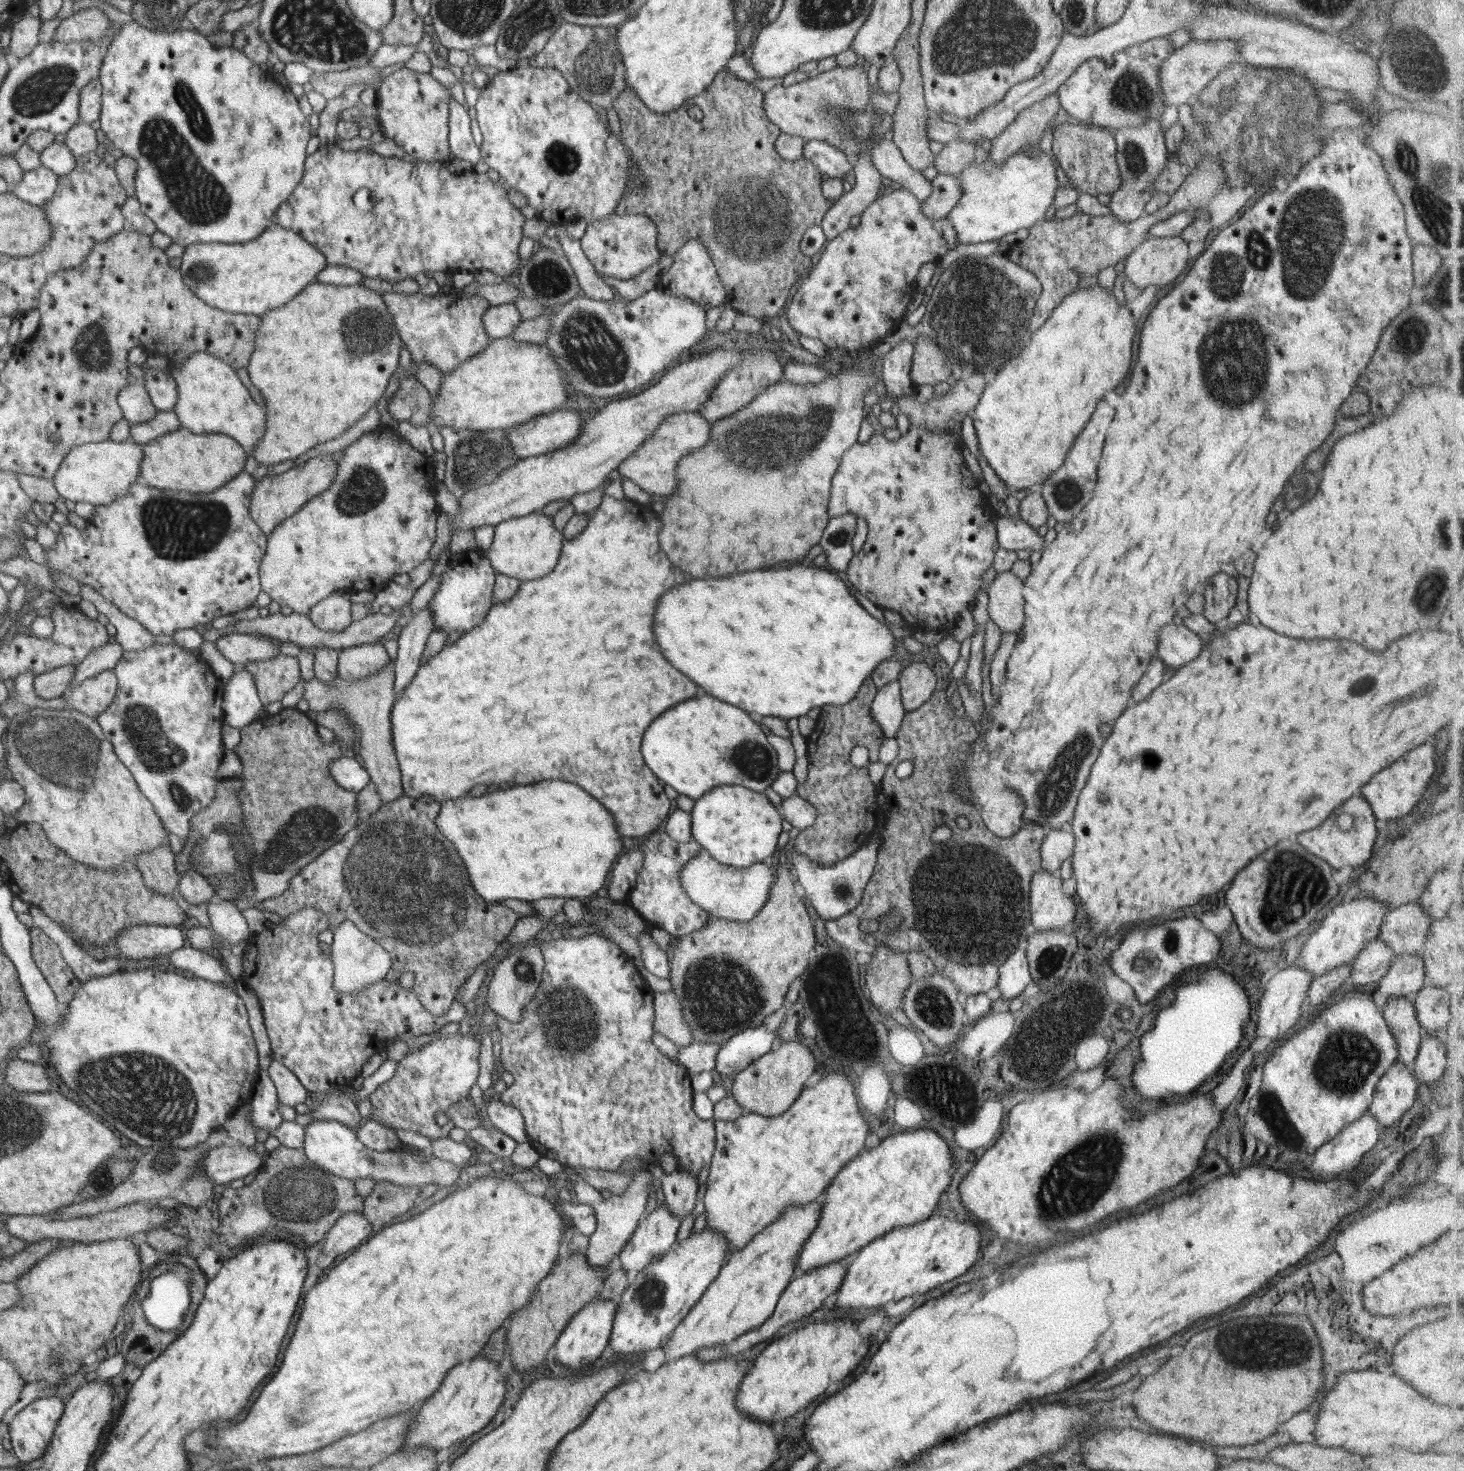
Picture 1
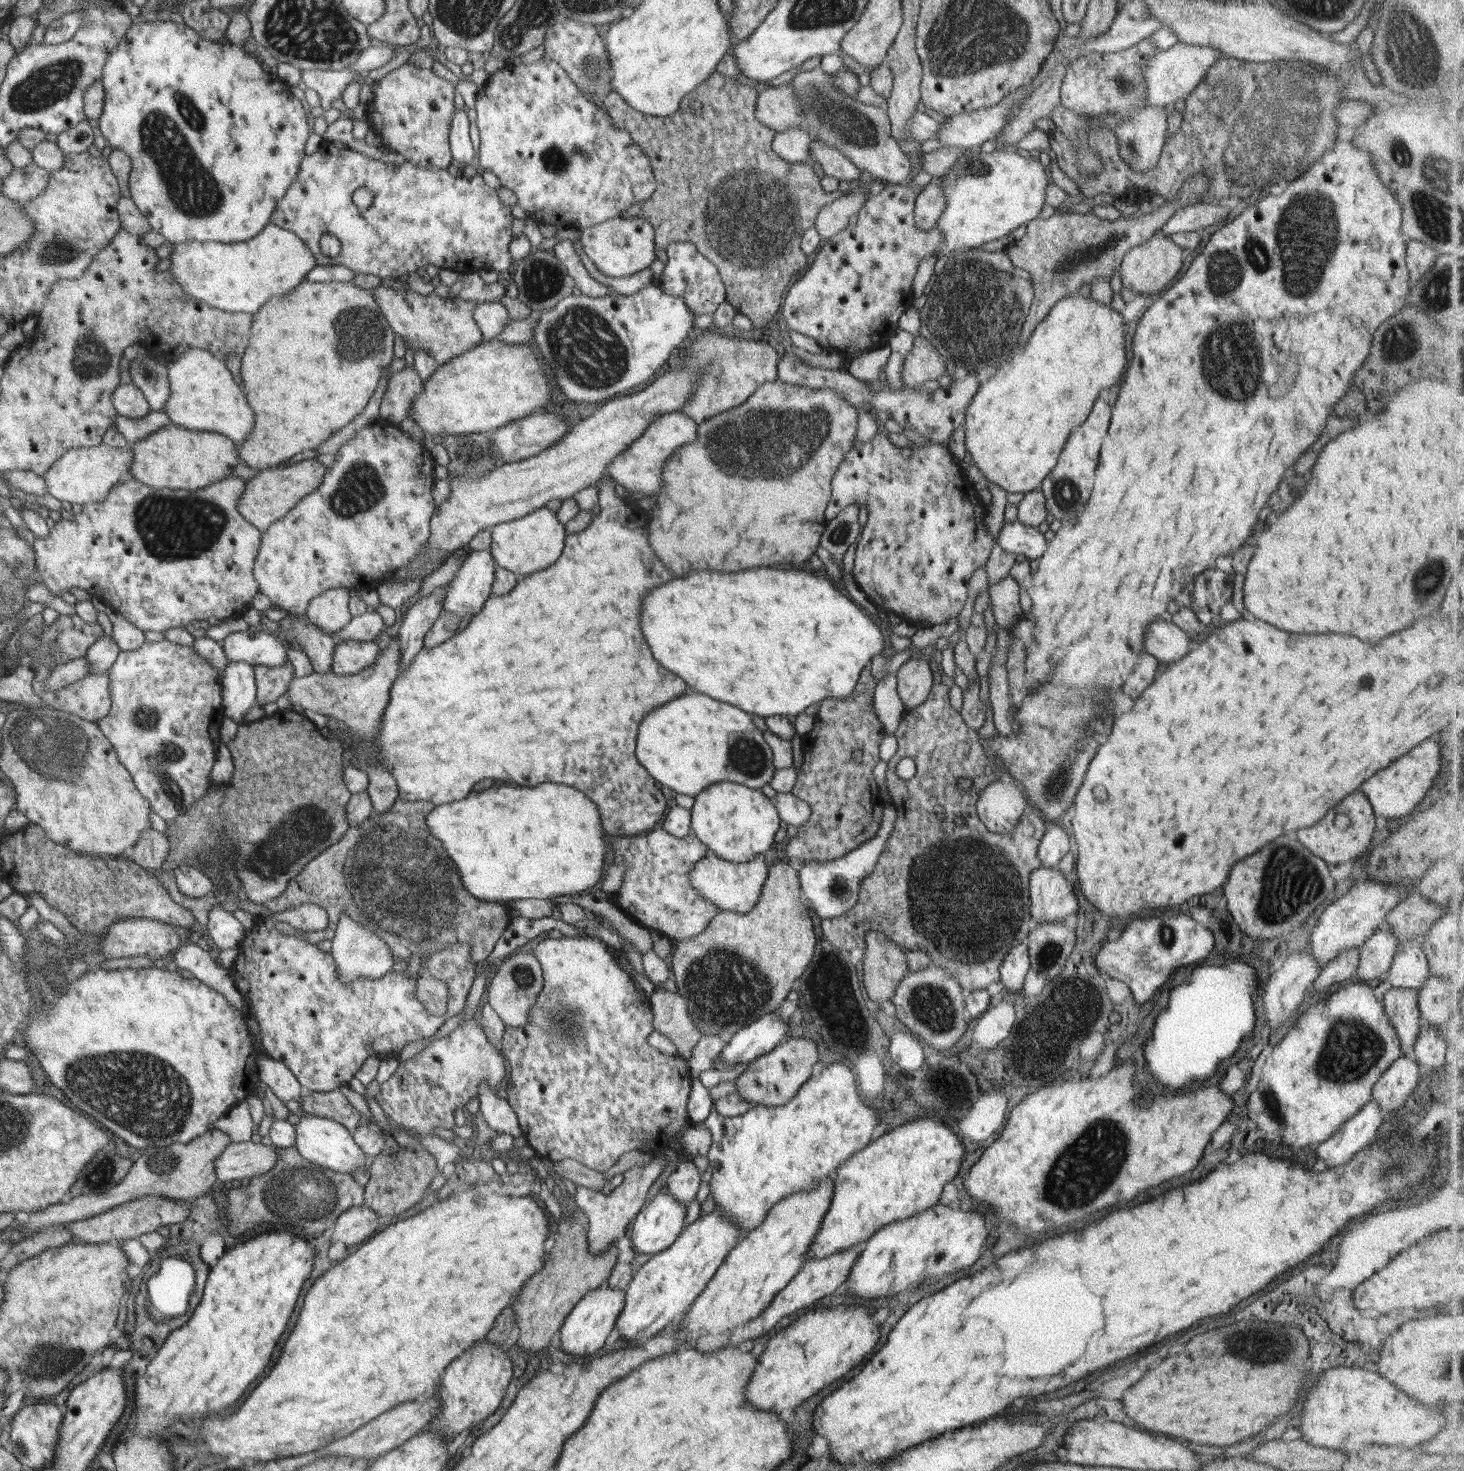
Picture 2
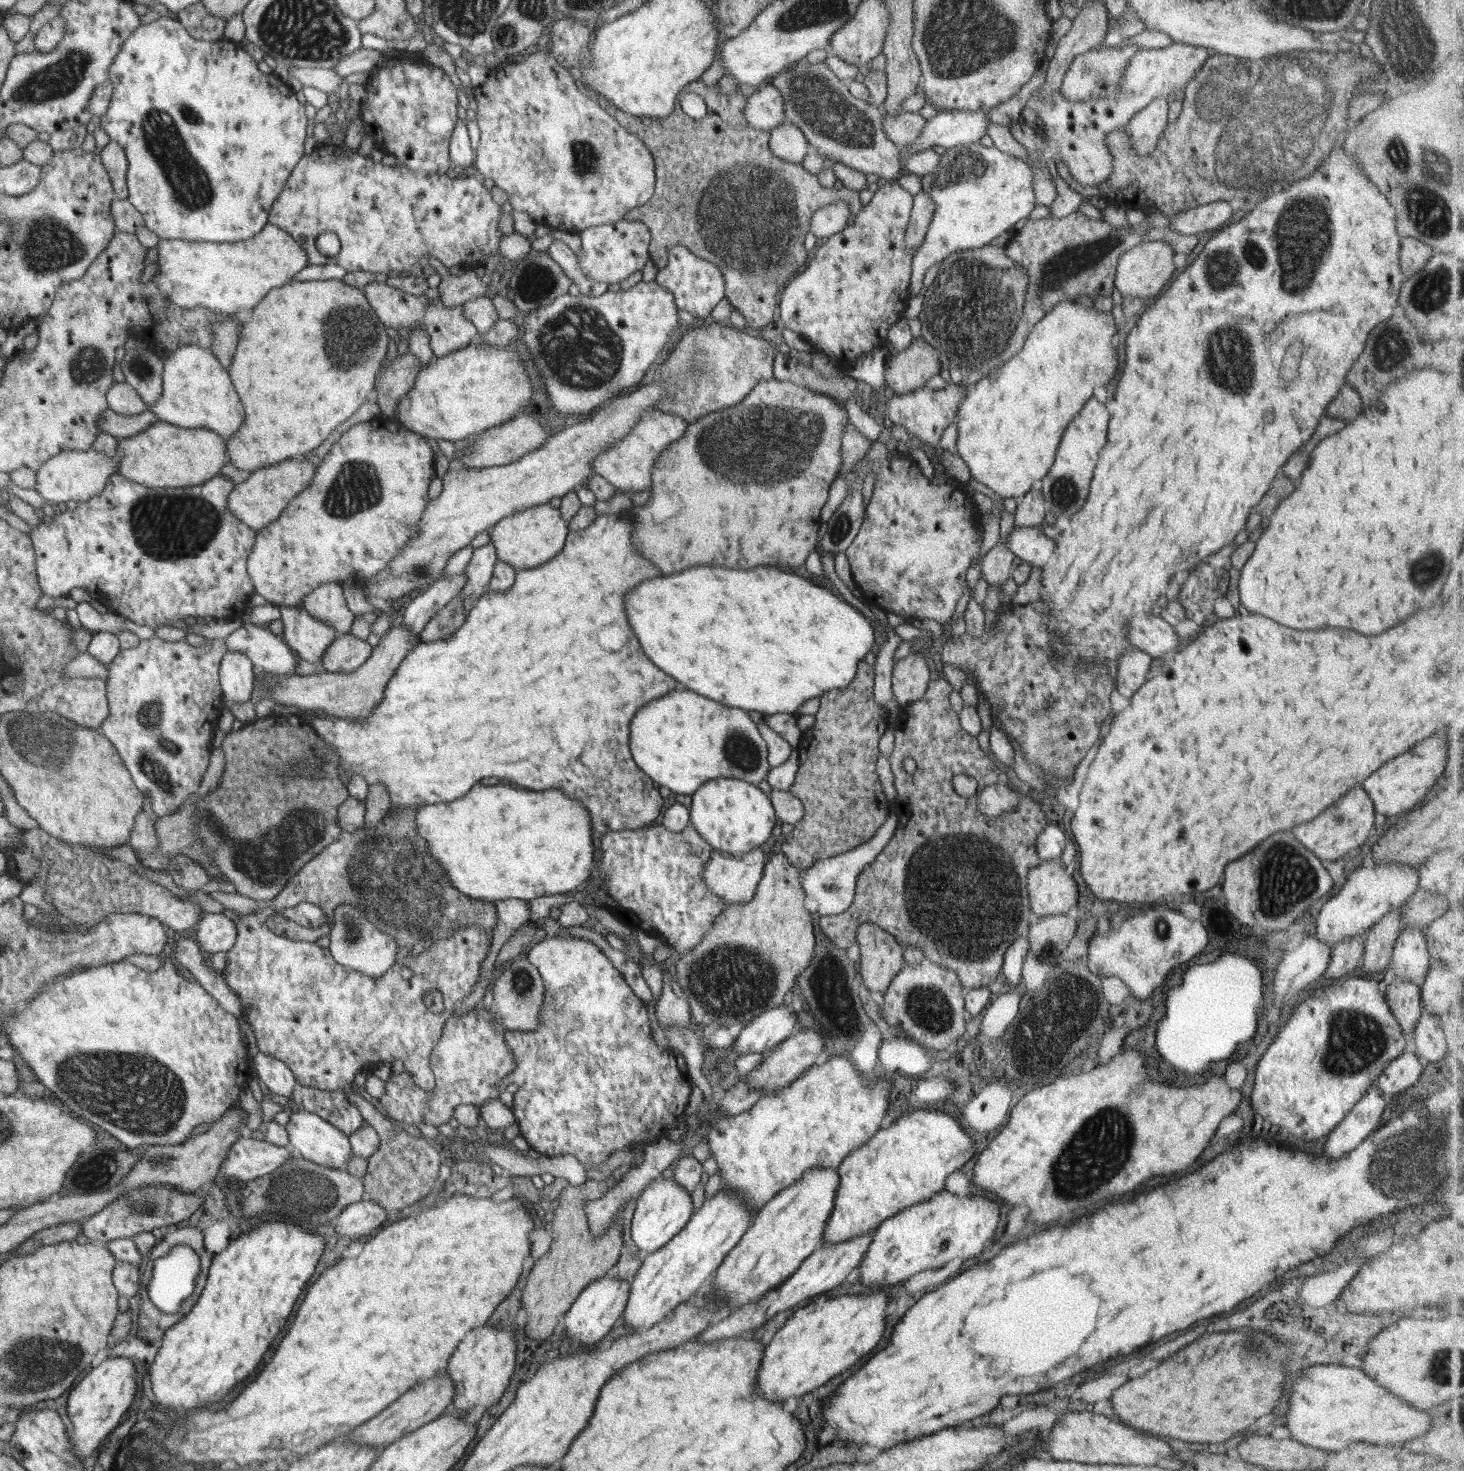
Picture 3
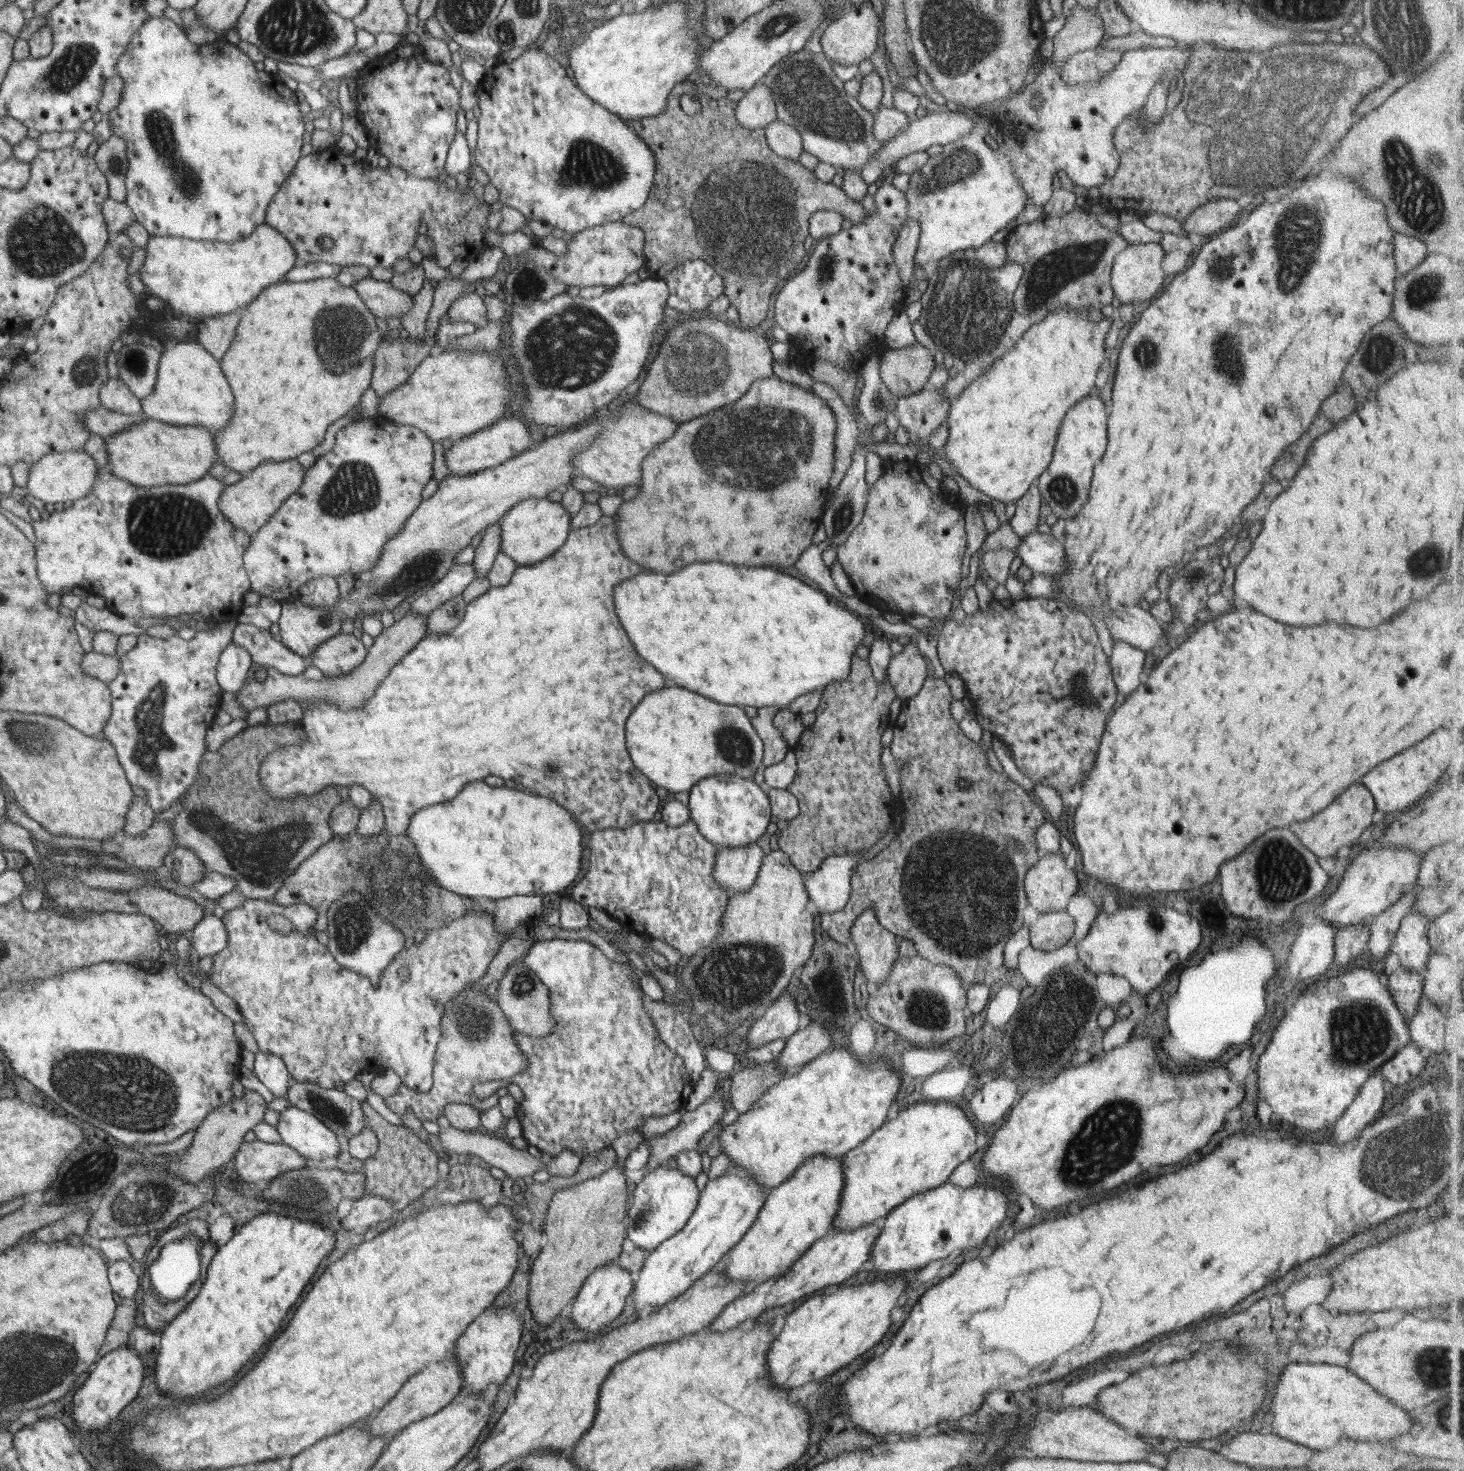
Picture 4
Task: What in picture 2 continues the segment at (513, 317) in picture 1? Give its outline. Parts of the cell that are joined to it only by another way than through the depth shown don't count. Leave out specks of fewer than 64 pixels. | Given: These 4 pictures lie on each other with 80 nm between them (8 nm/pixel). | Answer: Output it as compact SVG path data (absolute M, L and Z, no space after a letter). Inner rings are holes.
M486 301L482 304L476 304L472 316L483 331L485 341L494 339L495 336L502 334L504 327L511 321L510 314L506 306L498 301Z

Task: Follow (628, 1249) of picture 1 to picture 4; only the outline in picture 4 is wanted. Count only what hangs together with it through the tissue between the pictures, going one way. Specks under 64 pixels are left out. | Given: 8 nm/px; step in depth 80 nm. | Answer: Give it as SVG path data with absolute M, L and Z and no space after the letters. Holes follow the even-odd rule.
M663 1163L644 1175L642 1181L636 1184L633 1194L633 1204L626 1214L627 1238L636 1247L653 1250L684 1229L695 1212L700 1192L696 1188L695 1177L686 1176L676 1168L670 1169L667 1163Z

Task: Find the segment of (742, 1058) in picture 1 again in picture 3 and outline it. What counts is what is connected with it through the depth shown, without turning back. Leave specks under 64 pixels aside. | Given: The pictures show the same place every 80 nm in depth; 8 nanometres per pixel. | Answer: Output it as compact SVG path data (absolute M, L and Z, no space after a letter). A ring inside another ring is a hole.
M781 1005L760 1013L740 1031L733 1041L737 1054L764 1054L793 1034L796 1012L790 1013L788 1006Z

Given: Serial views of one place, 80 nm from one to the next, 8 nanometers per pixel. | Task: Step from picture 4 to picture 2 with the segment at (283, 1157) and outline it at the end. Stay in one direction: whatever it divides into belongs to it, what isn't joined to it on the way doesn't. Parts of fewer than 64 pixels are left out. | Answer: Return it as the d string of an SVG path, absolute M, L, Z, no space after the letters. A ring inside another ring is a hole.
M234 1142L215 1160L215 1173L222 1182L266 1174L275 1165L277 1147L263 1143Z

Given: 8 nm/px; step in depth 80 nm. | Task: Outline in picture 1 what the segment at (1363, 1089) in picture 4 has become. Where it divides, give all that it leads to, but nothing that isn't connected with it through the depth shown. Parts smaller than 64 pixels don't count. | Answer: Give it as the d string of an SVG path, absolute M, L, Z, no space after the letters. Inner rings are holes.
M1368 1110L1358 1120L1348 1124L1330 1142L1325 1142L1311 1156L1311 1178L1326 1179L1358 1166L1364 1154L1372 1150L1380 1136L1380 1126Z

